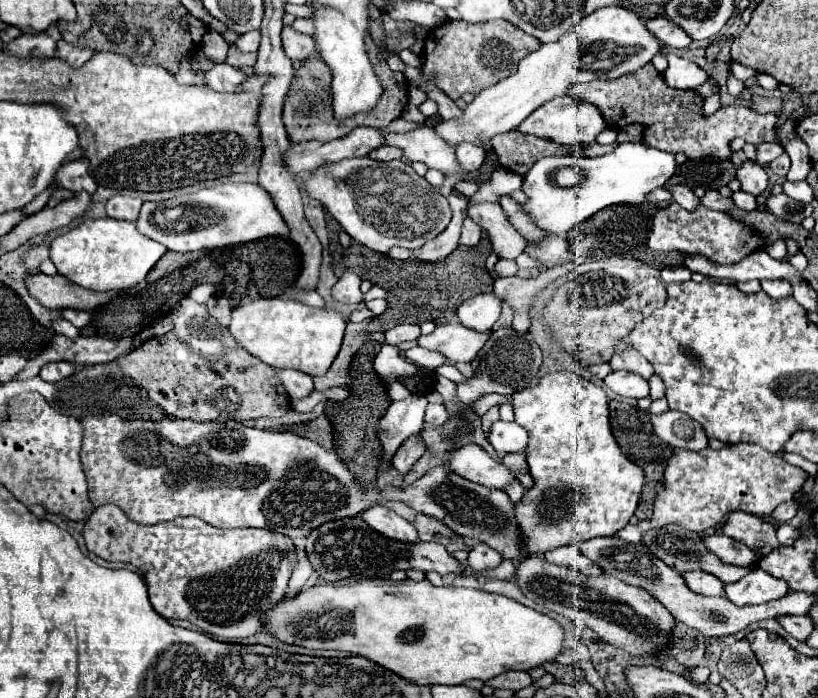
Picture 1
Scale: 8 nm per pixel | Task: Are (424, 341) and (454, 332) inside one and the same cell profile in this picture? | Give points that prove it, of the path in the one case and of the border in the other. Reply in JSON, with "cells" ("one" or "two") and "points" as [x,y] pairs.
{"cells":"one","points":[[439,337]]}

